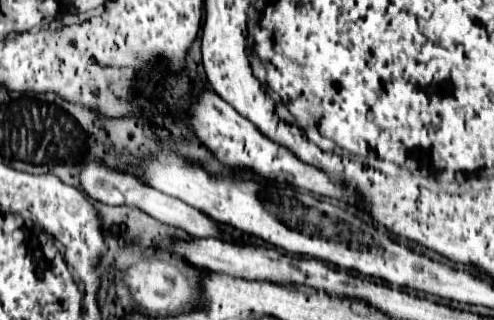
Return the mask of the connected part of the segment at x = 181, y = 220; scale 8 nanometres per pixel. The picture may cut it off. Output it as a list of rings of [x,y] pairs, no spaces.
[[[87,162],[81,166],[81,188],[83,192],[97,200],[97,202],[103,202],[103,204],[109,204],[109,206],[121,206],[121,204],[137,204],[141,210],[145,210],[147,214],[151,214],[155,220],[163,222],[163,224],[169,224],[169,226],[175,226],[175,228],[181,228],[185,230],[187,234],[195,236],[195,238],[219,238],[219,240],[233,240],[229,238],[221,228],[219,224],[213,220],[213,218],[207,218],[203,212],[191,208],[189,204],[173,198],[173,196],[167,196],[151,186],[145,186],[141,184],[137,178],[133,176],[127,176],[127,174],[119,174],[111,168],[105,168],[103,164],[97,164],[97,162]]]

